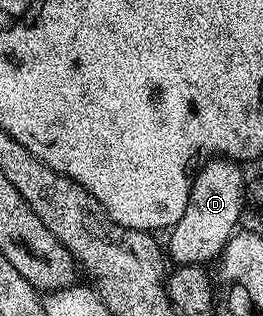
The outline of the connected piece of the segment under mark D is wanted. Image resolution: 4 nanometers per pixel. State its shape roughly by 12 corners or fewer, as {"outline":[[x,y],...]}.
{"outline":[[214,157],[194,174],[168,232],[183,267],[212,264],[247,199],[240,162]]}

